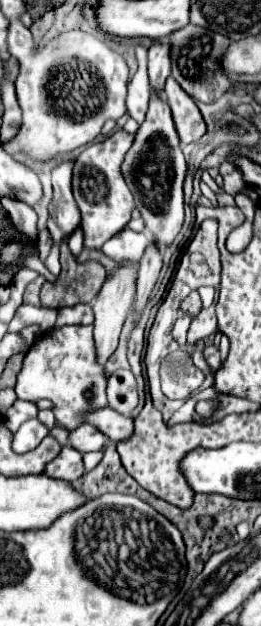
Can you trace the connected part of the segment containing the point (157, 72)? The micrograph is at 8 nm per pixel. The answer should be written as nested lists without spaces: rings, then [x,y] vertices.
[[[155,41],[149,47],[149,79],[155,91],[163,91],[165,79],[171,73],[171,45],[167,41]]]

